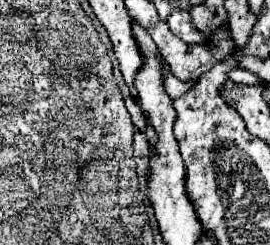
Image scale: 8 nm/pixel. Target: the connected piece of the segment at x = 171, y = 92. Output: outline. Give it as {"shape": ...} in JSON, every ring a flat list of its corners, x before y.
{"shape":[[171,71,165,73,165,91,167,91,167,95,169,95,171,99,181,97,183,93,191,91,195,85,197,85,197,81,185,81,185,83,183,83,183,81,179,81]]}

